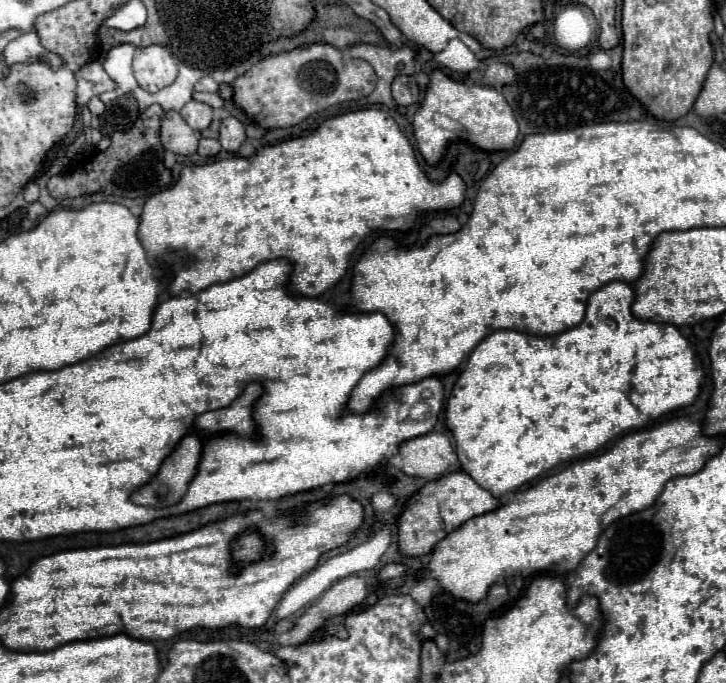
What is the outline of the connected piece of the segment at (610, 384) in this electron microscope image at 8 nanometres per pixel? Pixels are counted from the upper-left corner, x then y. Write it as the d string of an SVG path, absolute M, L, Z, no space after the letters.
M611 281L603 287L599 287L597 291L593 291L593 295L589 297L589 303L587 303L585 319L577 327L565 329L557 335L545 335L545 337L537 337L537 335L529 335L529 333L521 333L521 331L513 331L513 329L495 331L489 337L485 337L475 347L475 351L469 355L469 361L467 361L463 373L459 375L459 379L453 387L453 393L449 397L449 403L447 403L447 427L451 429L451 433L455 437L457 457L461 461L463 469L469 471L469 475L473 475L473 479L477 479L477 483L481 483L481 487L485 487L491 495L503 497L505 493L515 491L523 483L527 483L527 481L539 477L541 473L545 473L547 469L555 467L557 463L595 453L603 445L607 445L609 441L619 437L621 433L651 427L661 415L665 415L673 409L679 409L679 407L687 407L697 399L701 385L705 381L705 369L703 369L701 357L697 355L695 345L687 343L687 339L681 335L681 331L675 325L651 323L651 321L637 319L631 311L633 301L635 301L635 291L629 283Z

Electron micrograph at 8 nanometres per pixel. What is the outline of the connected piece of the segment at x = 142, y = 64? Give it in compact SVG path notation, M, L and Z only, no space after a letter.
M163 45L137 47L133 57L133 75L141 89L157 93L177 79L177 65Z

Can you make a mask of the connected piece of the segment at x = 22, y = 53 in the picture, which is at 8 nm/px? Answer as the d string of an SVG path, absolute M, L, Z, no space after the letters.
M27 33L15 41L11 41L7 47L5 47L5 61L9 65L15 65L15 63L35 63L35 61L41 61L41 63L47 63L51 69L59 69L63 67L63 59L53 53L53 51L47 51L39 37L35 33Z

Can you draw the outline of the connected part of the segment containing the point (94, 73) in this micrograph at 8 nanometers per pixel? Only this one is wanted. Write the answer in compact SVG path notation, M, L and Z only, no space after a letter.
M99 61L83 65L79 71L75 71L77 79L77 105L85 105L91 97L113 89L113 81L105 75Z

